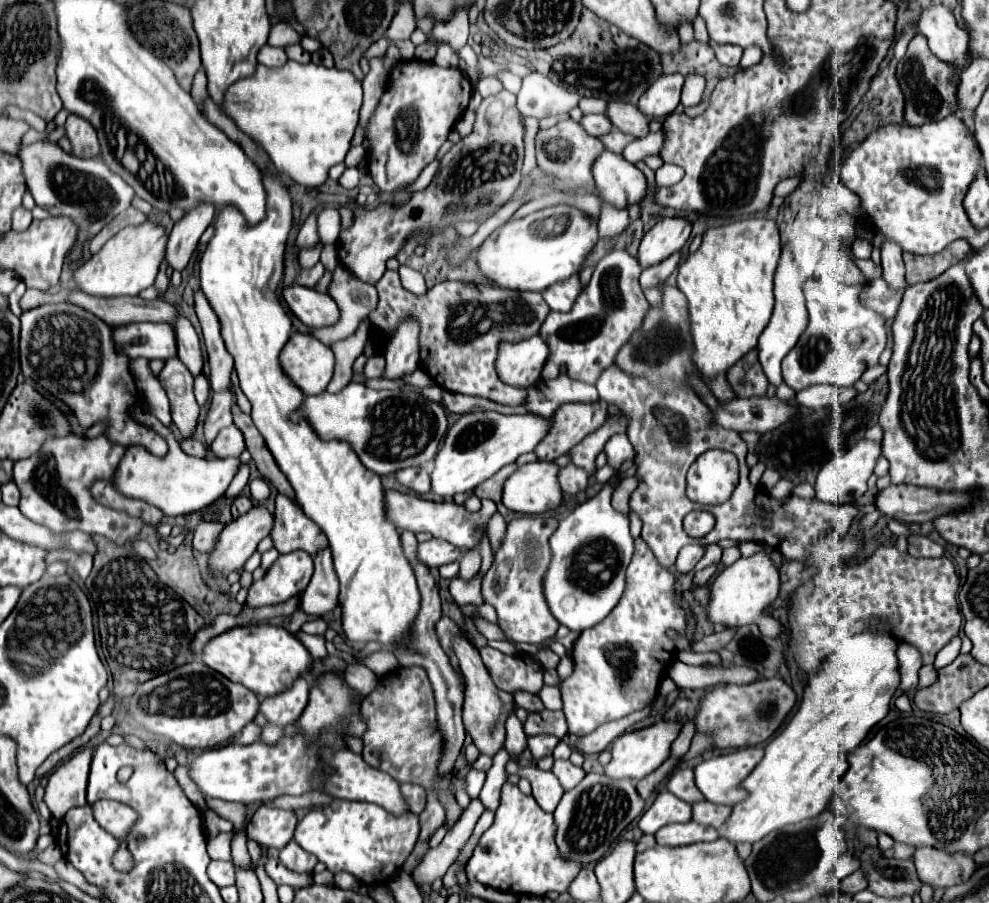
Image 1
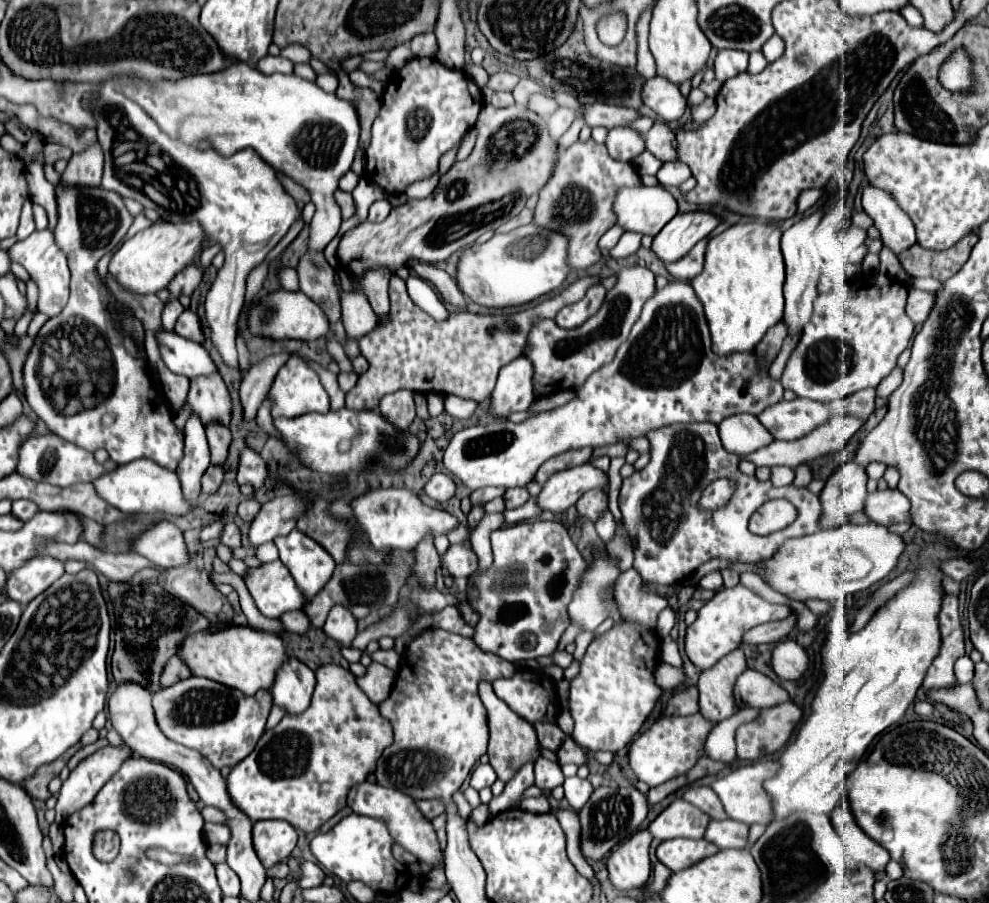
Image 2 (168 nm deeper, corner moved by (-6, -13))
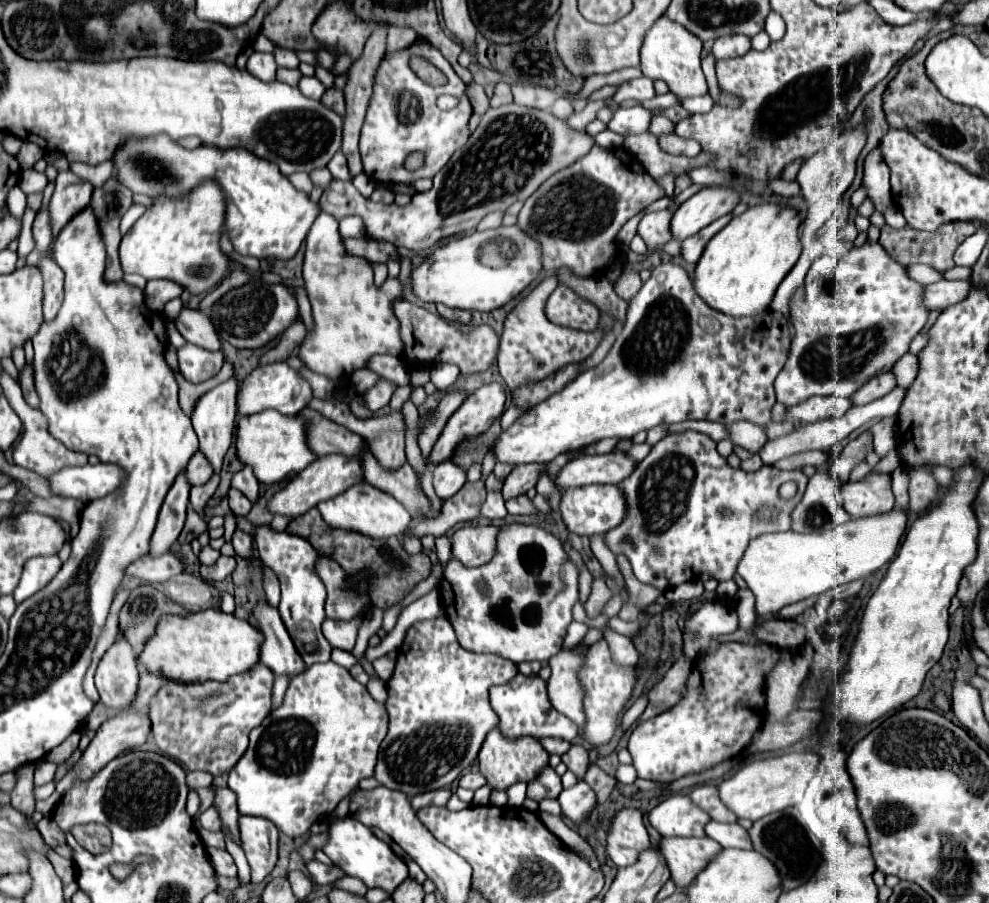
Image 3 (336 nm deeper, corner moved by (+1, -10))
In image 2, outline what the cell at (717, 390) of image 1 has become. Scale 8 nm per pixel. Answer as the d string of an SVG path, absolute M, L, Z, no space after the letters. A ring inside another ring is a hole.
M669 281L663 289L657 289L657 293L645 301L643 305L643 311L637 319L637 323L633 325L627 341L619 347L615 359L611 361L611 365L603 365L603 369L595 371L583 385L581 389L575 391L575 399L561 405L561 407L555 407L551 411L543 411L543 413L537 413L529 419L525 419L523 423L511 423L507 419L495 419L493 423L489 425L477 425L477 427L469 427L469 429L463 429L459 433L455 433L455 437L451 439L447 451L445 451L445 457L443 457L443 463L447 467L447 471L457 479L461 481L465 487L469 487L471 491L475 489L481 489L481 487L487 487L487 485L501 485L501 487L525 487L533 475L537 473L537 469L541 467L541 463L545 463L547 459L555 457L555 455L561 455L565 451L571 451L571 449L583 449L583 447L591 447L591 449L599 449L599 447L607 447L607 445L613 445L613 443L625 443L625 441L631 441L631 439L637 439L637 437L643 437L647 435L651 429L661 429L663 425L671 425L671 423L693 423L693 421L711 421L715 425L719 425L723 419L731 417L731 415L737 415L737 413L751 413L751 415L759 415L763 409L779 403L783 399L783 385L781 381L775 381L771 379L769 375L769 369L767 373L757 373L759 371L759 361L755 361L755 351L751 353L729 353L727 357L719 357L717 353L713 353L713 345L711 345L711 335L709 335L709 329L707 329L707 319L703 317L703 305L699 305L699 299L695 297L695 291L691 289L691 285L687 281Z

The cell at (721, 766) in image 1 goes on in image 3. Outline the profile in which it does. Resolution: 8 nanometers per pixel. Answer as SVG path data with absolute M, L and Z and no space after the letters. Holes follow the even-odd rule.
M790 752L774 758L756 758L740 766L734 774L718 780L716 786L720 792L720 800L726 804L726 808L730 808L738 818L748 818L754 822L776 810L798 804L810 778L816 774L816 766L818 756L810 752Z

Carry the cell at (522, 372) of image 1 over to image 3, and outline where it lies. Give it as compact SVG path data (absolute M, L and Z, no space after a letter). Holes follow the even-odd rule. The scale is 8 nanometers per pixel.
M498 382L482 386L468 396L448 420L444 434L440 434L440 442L436 442L436 450L432 452L432 464L448 460L464 436L476 436L488 430L488 426L502 416L506 398L506 390Z

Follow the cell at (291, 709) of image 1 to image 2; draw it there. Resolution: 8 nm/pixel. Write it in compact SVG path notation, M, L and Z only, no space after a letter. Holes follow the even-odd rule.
M289 655L287 659L289 661L279 669L279 677L275 677L275 685L271 689L273 703L285 707L287 713L301 713L309 707L315 689L315 673L297 657Z

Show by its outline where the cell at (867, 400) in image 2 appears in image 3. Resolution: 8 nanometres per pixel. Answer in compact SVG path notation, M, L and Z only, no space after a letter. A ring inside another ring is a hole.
M884 372L884 374L876 376L876 378L872 378L870 382L866 382L860 390L856 390L856 392L850 396L850 400L852 400L852 404L856 404L856 406L864 406L864 404L868 404L868 402L872 402L872 400L876 400L876 398L882 398L882 396L888 394L892 388L896 388L896 380L894 380L894 376L892 376L890 372Z

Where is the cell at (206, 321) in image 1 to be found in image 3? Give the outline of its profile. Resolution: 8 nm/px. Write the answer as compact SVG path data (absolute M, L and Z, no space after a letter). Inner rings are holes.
M156 134L122 142L112 156L112 164L114 178L122 186L132 190L134 194L146 194L150 198L184 198L188 192L192 192L206 180L218 182L226 196L224 228L234 250L244 256L254 256L258 260L264 260L268 256L282 260L292 258L320 212L320 206L310 202L308 194L298 192L288 182L288 178L282 176L280 170L276 170L276 164L248 154L246 148L218 150L212 146L200 146L196 150L186 150L178 142L168 138L168 134ZM142 156L146 160L160 162L166 176L162 180L146 178L146 174L136 164L136 160Z

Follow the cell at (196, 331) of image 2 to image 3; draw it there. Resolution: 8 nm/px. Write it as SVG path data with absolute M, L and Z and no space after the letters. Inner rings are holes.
M182 308L180 316L176 318L176 328L184 336L186 342L192 342L192 344L202 346L206 350L218 350L220 348L218 334L216 334L210 318L200 310Z

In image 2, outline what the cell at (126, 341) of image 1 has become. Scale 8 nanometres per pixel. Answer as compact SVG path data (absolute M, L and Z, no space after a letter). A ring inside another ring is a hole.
M161 331L157 339L161 347L161 357L173 373L195 379L195 377L211 375L217 371L213 359L209 357L207 349L201 343L189 341L169 331Z

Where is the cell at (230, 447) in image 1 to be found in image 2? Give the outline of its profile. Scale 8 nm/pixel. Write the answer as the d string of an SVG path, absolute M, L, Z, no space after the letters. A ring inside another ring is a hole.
M241 449L239 457L239 471L237 471L237 483L239 485L251 485L253 491L261 489L267 479L267 465L261 459L261 455L253 449Z

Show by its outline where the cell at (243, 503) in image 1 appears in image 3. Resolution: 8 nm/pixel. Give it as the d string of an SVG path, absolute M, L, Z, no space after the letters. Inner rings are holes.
M236 488L230 490L228 500L230 500L230 508L232 508L232 512L236 516L246 516L250 512L250 508L252 508L252 502L244 494L240 494L240 490L236 490Z

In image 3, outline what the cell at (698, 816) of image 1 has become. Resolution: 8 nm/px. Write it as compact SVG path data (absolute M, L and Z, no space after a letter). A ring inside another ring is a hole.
M710 820L704 830L706 836L716 840L722 848L752 848L748 842L748 832L740 824L724 824Z

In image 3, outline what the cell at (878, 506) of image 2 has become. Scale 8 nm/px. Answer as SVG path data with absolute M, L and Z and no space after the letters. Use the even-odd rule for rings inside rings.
M868 474L860 482L846 482L840 490L840 498L852 518L890 512L894 508L892 476Z

